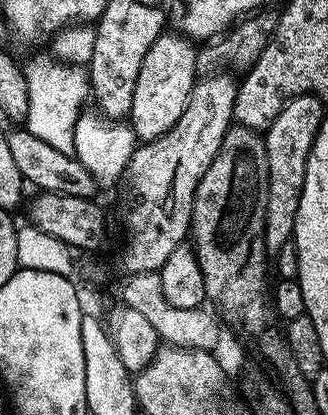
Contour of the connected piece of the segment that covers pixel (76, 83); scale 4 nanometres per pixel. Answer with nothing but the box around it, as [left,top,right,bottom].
[23,24,96,154]

